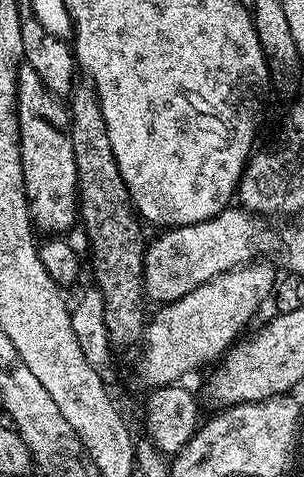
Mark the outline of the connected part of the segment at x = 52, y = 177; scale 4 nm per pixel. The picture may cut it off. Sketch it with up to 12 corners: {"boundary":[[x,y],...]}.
{"boundary":[[19,66],[18,128],[30,221],[80,215],[67,104]]}

